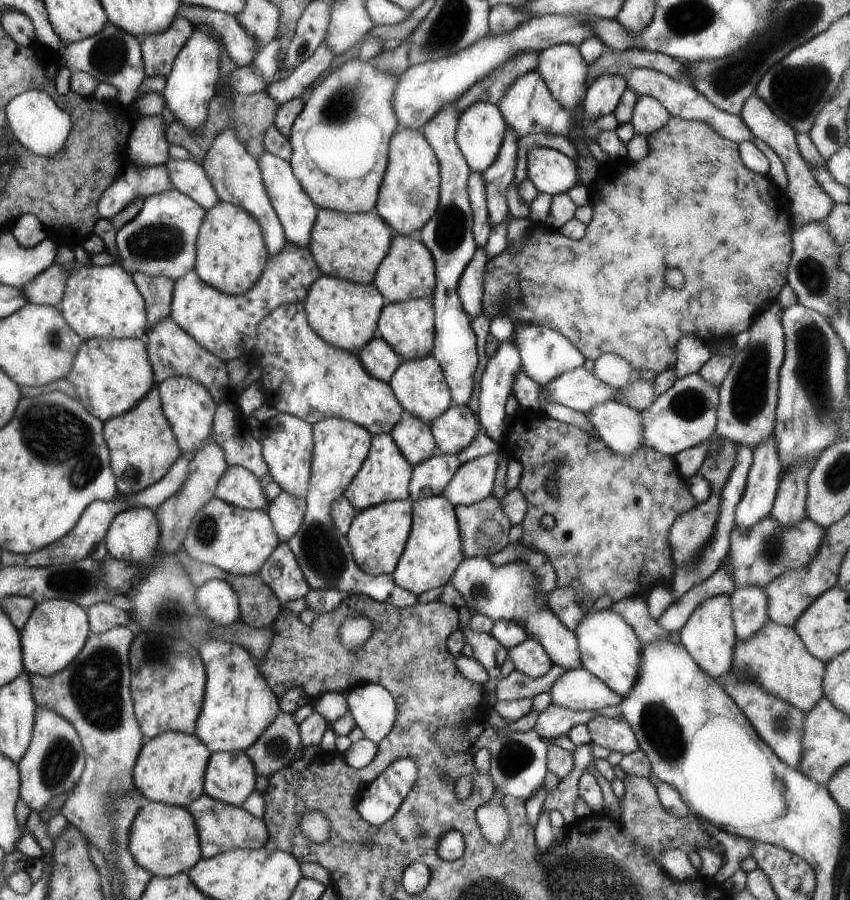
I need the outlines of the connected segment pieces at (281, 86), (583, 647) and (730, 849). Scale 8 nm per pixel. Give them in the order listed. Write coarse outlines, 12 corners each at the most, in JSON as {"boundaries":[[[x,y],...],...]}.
{"boundaries":[[[328,40],[288,78],[267,85],[280,104],[302,94],[332,64]],[[590,610],[574,634],[581,668],[626,698],[642,643],[614,610]],[[700,826],[723,845],[725,861],[713,880],[721,884],[752,856],[752,840],[718,828]]]}

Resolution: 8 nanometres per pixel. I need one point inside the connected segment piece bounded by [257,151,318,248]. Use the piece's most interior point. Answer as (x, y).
(297, 212)

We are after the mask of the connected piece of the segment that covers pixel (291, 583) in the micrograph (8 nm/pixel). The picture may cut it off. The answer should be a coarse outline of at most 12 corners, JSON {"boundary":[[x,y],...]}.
{"boundary":[[287,542],[258,572],[281,603],[310,585]]}

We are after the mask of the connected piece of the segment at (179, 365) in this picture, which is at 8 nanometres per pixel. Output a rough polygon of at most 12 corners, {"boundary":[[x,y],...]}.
{"boundary":[[172,320],[146,338],[152,380],[200,382],[216,402],[209,440],[228,466],[282,492],[230,385],[227,363]]}

